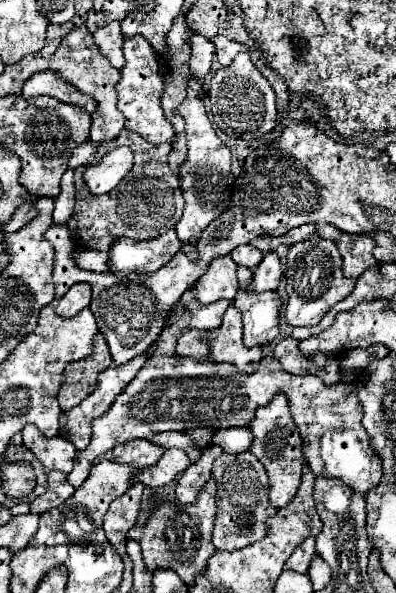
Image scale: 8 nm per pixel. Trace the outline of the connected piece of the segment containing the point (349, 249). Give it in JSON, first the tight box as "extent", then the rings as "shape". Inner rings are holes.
{"extent":[318,224,378,278],"shape":[[[330,224],[318,228],[318,238],[330,238],[336,242],[342,254],[342,270],[348,278],[358,278],[366,268],[378,264],[372,256],[374,240],[368,234],[348,234]]]}

